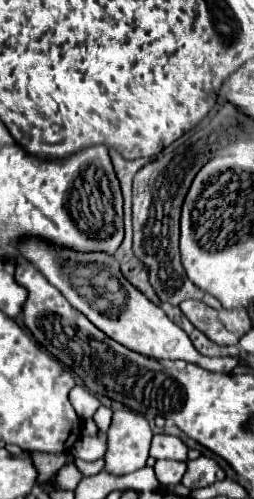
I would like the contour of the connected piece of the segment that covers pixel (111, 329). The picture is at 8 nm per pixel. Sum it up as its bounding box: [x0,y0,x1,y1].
[16,238,238,372]

